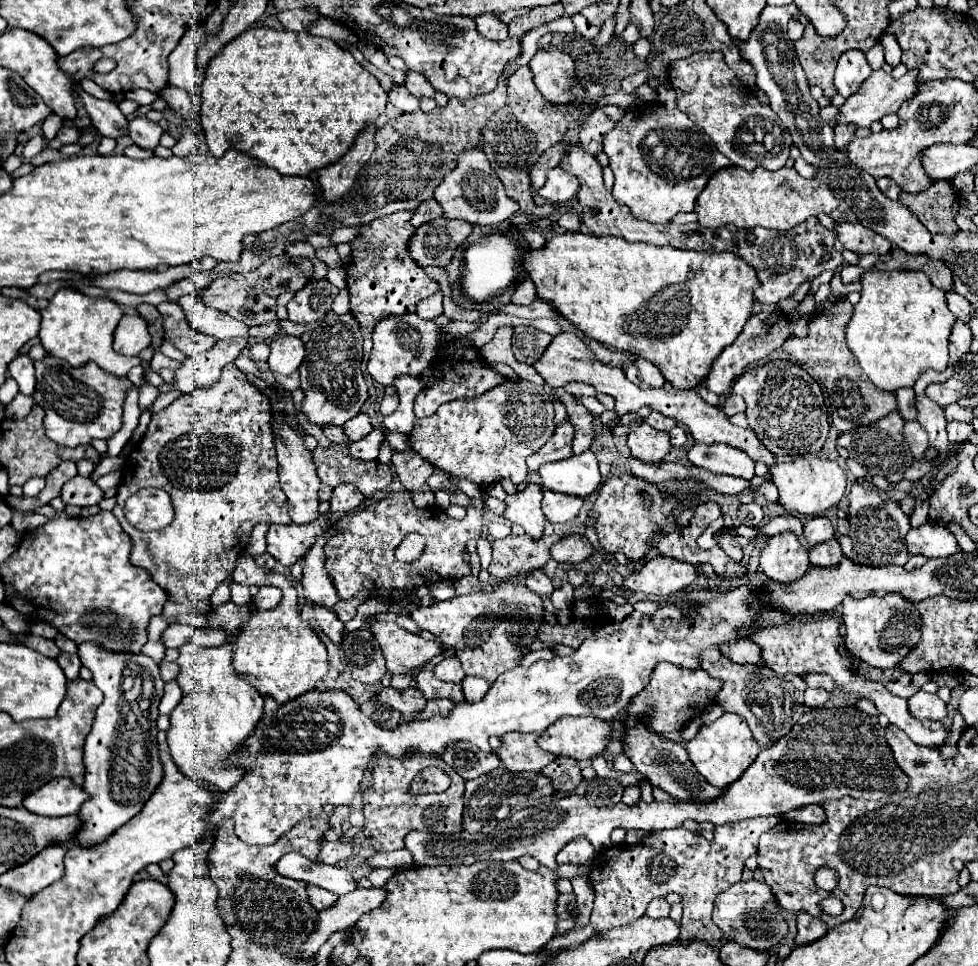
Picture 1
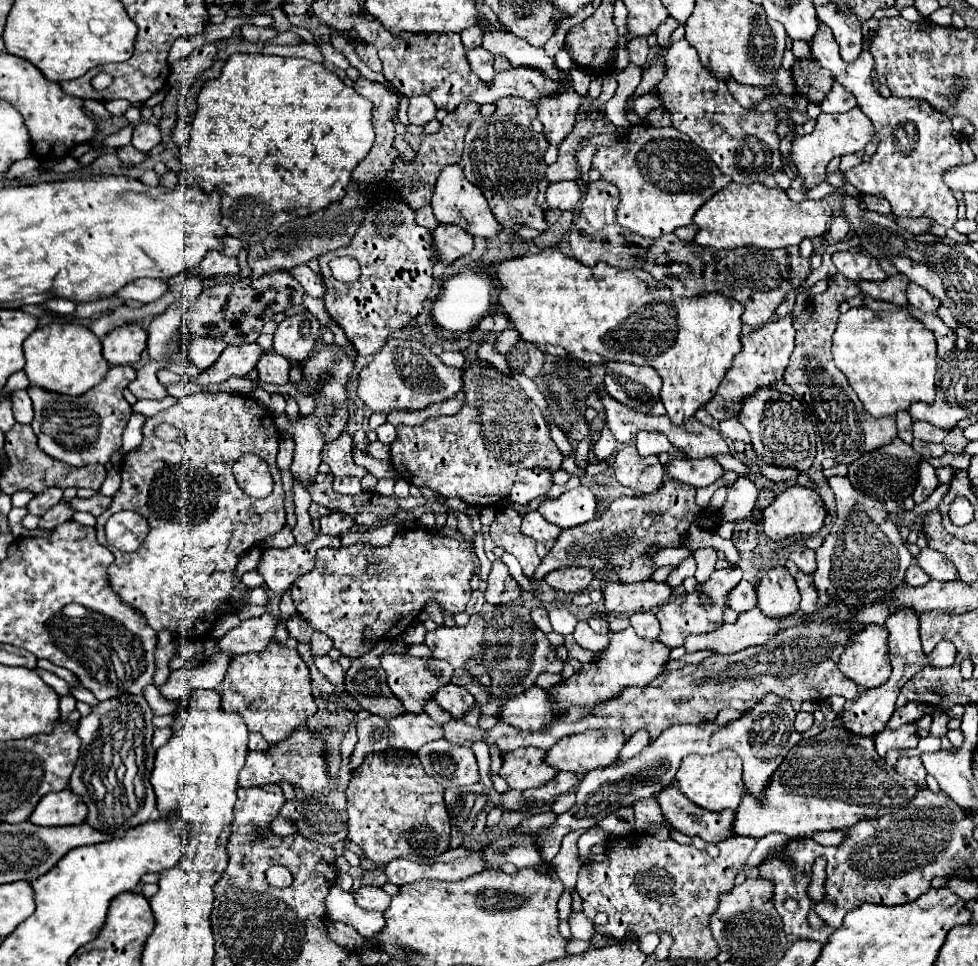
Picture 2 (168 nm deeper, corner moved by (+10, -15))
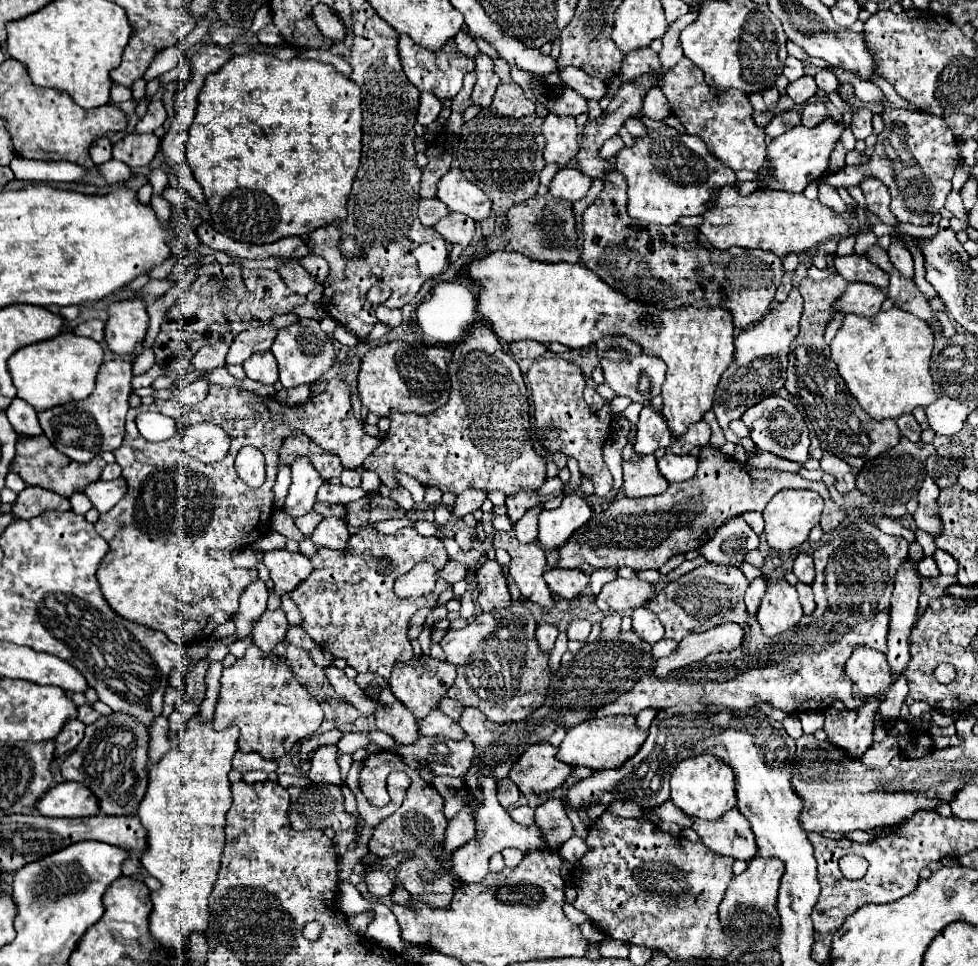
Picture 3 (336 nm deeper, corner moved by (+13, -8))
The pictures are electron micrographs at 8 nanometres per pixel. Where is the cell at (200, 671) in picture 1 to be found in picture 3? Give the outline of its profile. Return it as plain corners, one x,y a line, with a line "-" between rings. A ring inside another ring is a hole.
198,717
190,719
186,731
182,733
182,743
178,749
170,749
160,763
150,769
148,791
138,805
138,817
148,831
148,849
142,855
142,865
146,871
162,883
160,891
152,893
152,915
150,915
150,933
156,941
168,949
186,947
189,949
189,937
192,931
206,931
210,921
208,897
218,879
220,855
224,849
224,825
226,813
232,805
230,779
232,755
238,751
238,729
226,729
222,733
210,729
210,723
202,725

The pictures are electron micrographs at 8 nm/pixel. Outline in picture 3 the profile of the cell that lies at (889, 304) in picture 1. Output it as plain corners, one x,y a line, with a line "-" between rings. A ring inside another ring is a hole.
892,307
874,317
844,317
830,347
848,391
872,419
898,419
900,415
912,413
916,407
928,407
936,401
930,377
934,331
926,321
908,311

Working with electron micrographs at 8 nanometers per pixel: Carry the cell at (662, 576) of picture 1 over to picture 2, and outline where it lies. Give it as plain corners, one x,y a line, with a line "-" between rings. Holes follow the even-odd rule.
611,580
603,588
603,602
609,612
645,612
655,606
663,606
669,596
671,586
667,582
655,580
643,580
635,584

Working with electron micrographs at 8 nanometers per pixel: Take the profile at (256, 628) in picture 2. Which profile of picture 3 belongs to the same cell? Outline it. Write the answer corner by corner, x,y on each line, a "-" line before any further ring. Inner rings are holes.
282,609
276,611
266,611
260,621
254,623
252,627
252,637
254,637
254,645
258,645
264,653
272,653
274,647
286,639
286,631
288,631
288,621

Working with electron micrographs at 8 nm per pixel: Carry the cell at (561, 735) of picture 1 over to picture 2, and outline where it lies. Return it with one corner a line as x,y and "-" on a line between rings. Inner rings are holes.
589,730
583,734
569,734
547,752
545,764
565,772
587,774
595,768
605,768
617,762
623,744
625,738
609,730

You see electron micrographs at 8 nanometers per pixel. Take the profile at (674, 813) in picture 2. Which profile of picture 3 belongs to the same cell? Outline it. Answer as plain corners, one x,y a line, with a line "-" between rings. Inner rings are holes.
730,809
718,821
694,821
692,827
700,835
700,841
718,855
748,863
758,853
750,823
738,813
738,809

